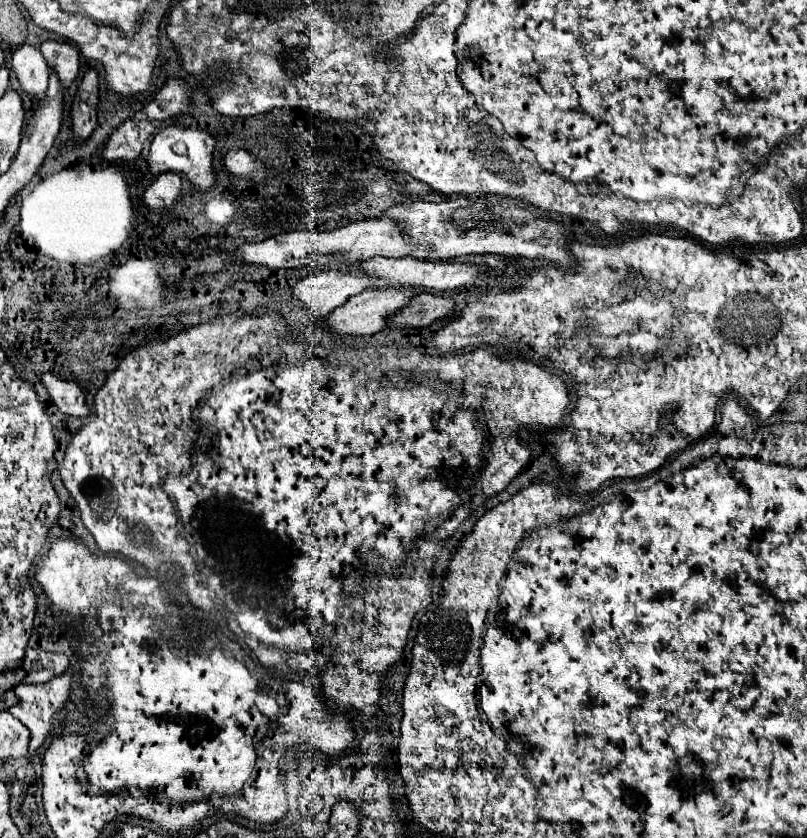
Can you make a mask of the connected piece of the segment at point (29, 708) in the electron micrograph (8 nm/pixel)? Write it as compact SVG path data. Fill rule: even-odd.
M70 672L56 676L46 684L18 684L14 692L20 702L8 712L30 730L30 754L36 754L54 728L52 722L56 712L60 712L68 700Z

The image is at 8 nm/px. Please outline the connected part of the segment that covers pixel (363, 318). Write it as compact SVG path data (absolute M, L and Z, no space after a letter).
M366 290L362 294L348 298L346 304L332 310L324 318L326 330L332 330L340 336L372 336L386 328L386 316L398 312L410 300L412 300L412 292L408 292L408 290Z

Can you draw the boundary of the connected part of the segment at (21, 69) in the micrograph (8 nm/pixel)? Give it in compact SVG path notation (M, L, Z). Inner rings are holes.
M28 44L20 46L12 56L12 70L26 94L38 96L46 92L50 68L38 48Z

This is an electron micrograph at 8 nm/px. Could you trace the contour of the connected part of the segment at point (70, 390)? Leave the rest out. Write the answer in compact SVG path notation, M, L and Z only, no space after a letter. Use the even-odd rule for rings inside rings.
M44 374L42 384L48 390L52 404L60 412L64 412L66 416L74 416L74 418L88 418L90 416L86 396L84 396L82 388L76 382L60 380L54 374Z

